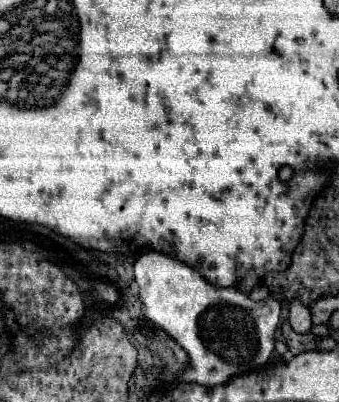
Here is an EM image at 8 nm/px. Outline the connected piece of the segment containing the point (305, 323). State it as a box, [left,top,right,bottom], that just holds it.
[289,301,311,334]

